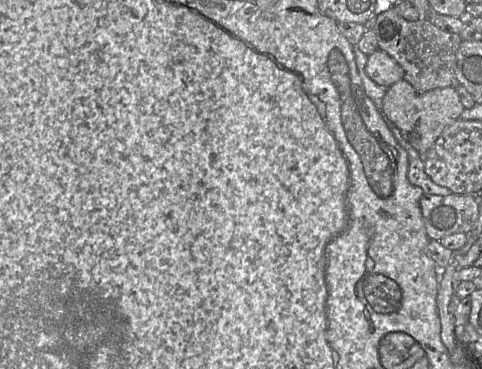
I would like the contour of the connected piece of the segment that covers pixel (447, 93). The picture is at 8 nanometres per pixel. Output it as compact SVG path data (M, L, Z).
M402 79L388 87L383 97L384 113L399 128L403 138L419 153L427 152L444 128L460 118L463 110L464 106L454 87L418 92Z

